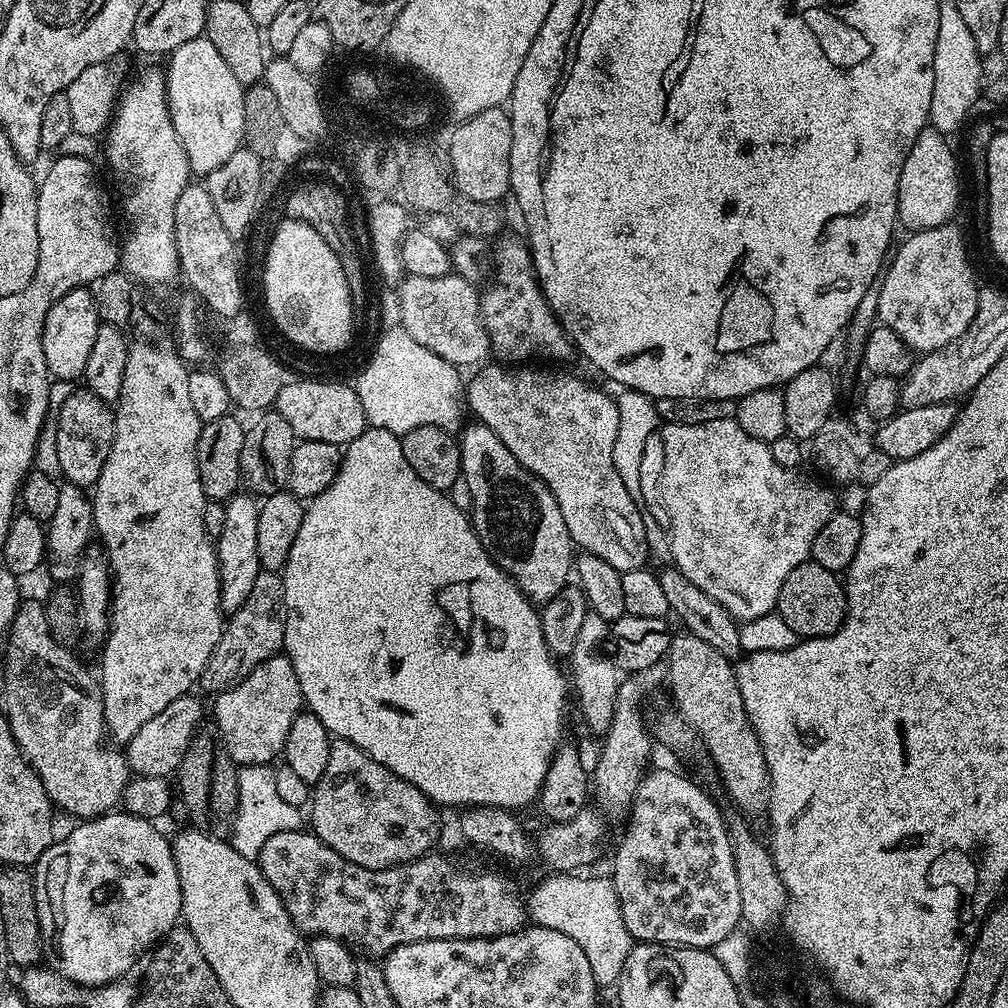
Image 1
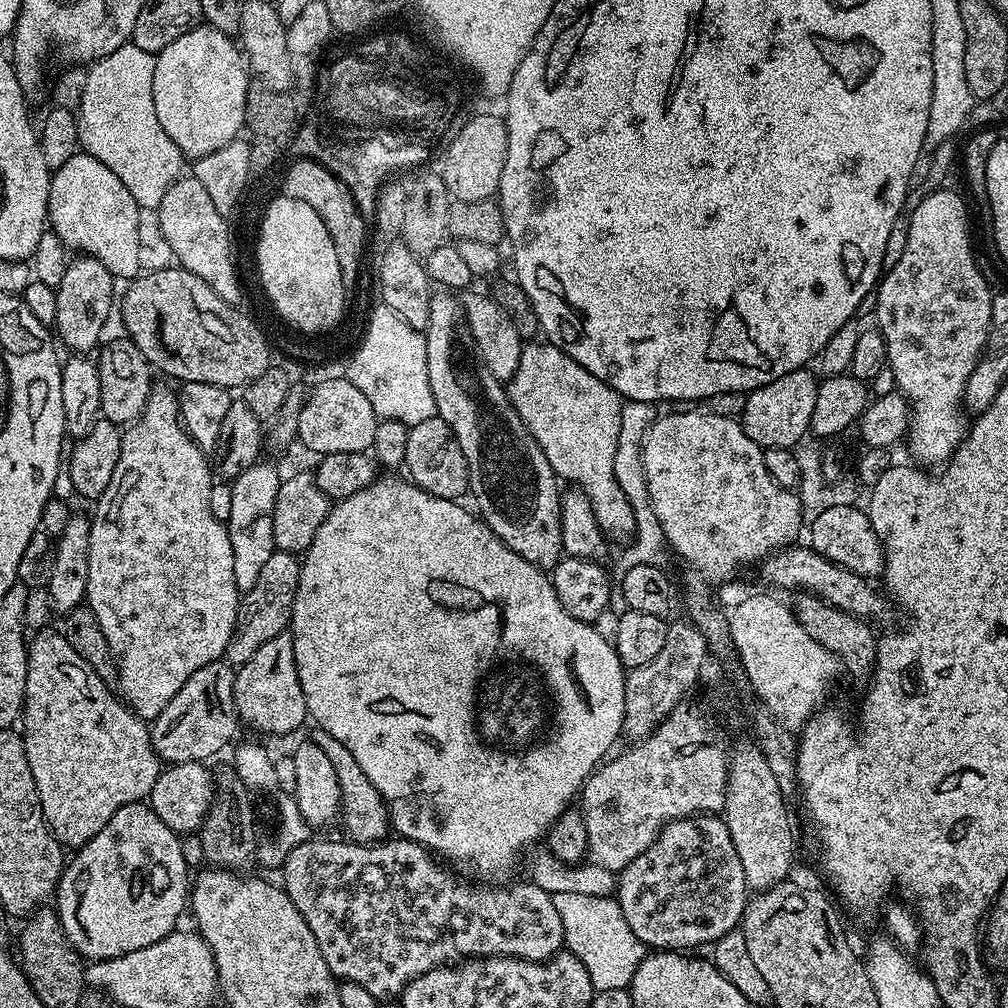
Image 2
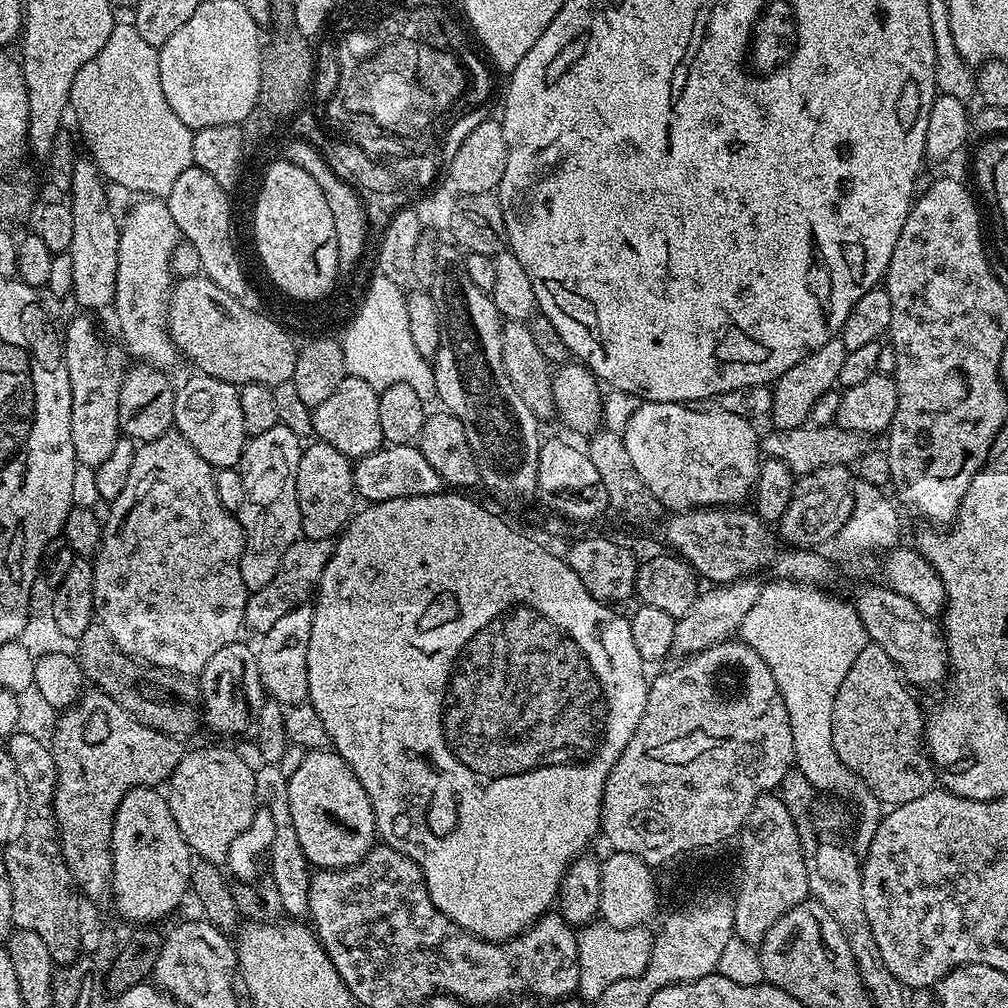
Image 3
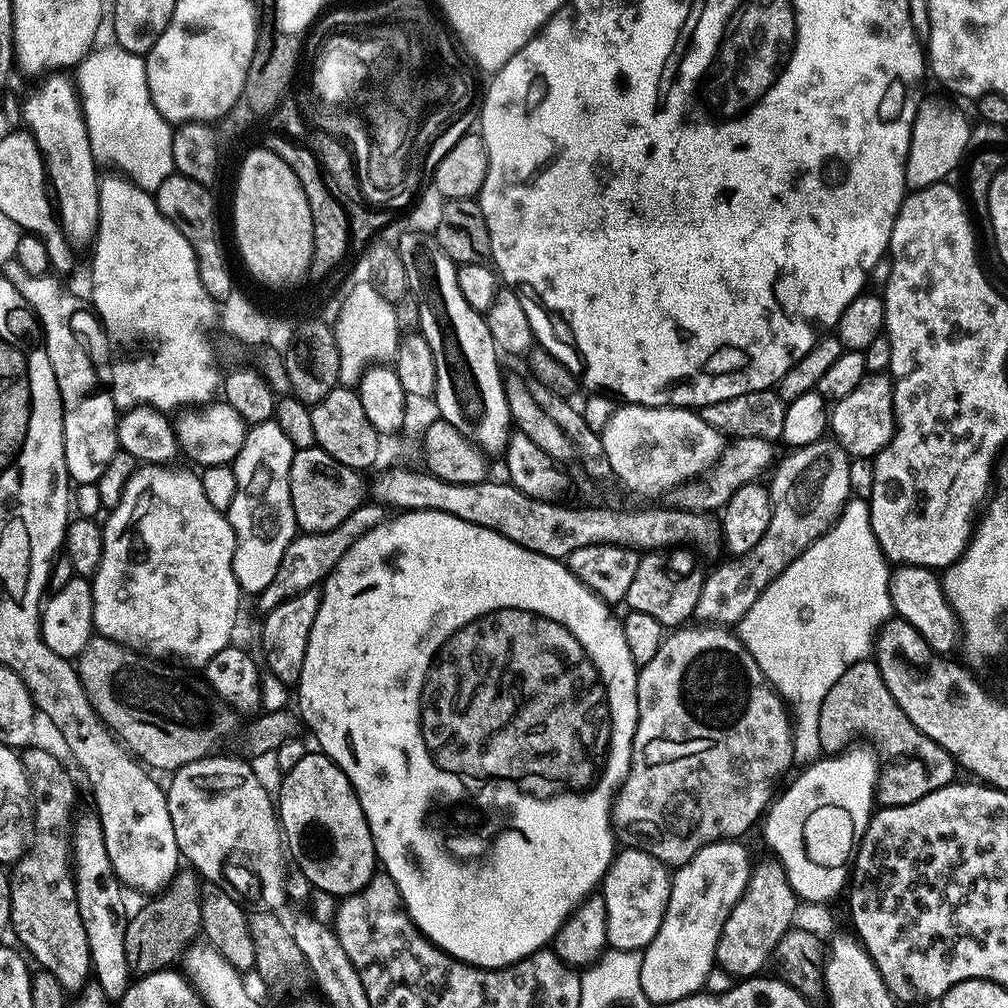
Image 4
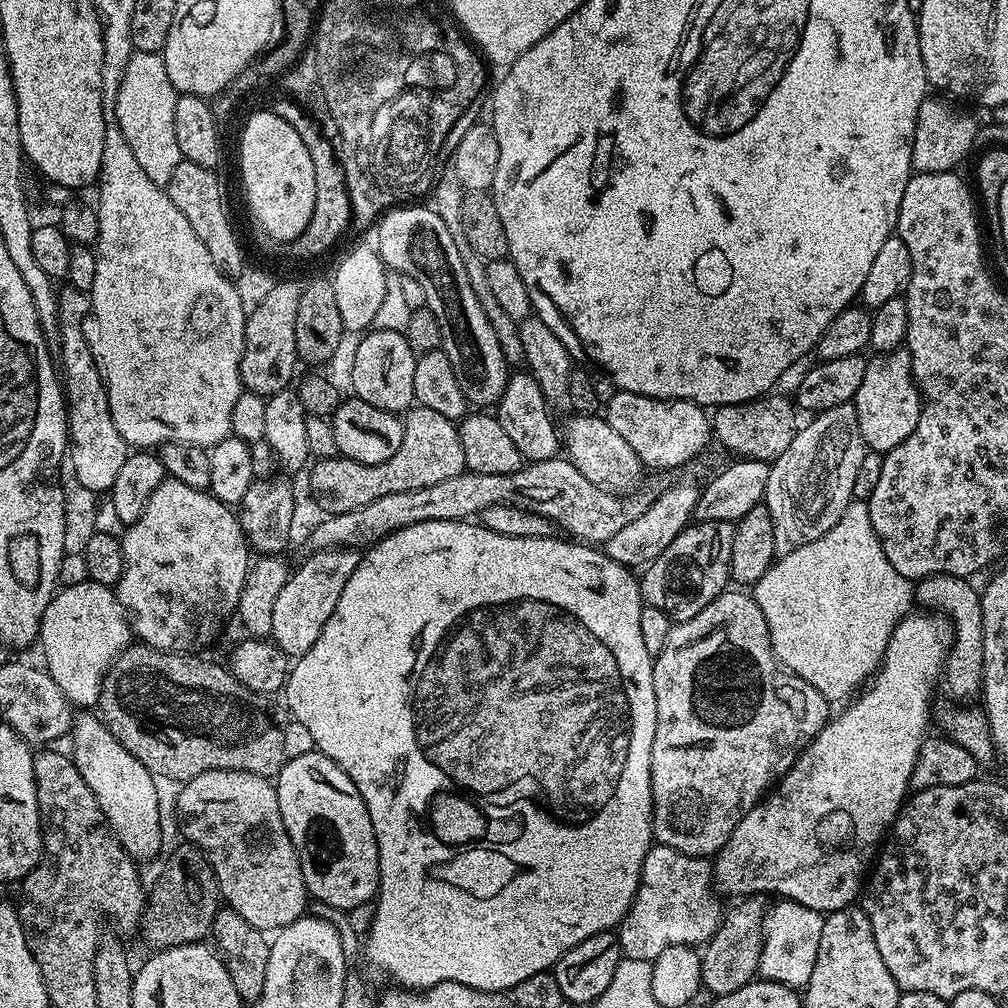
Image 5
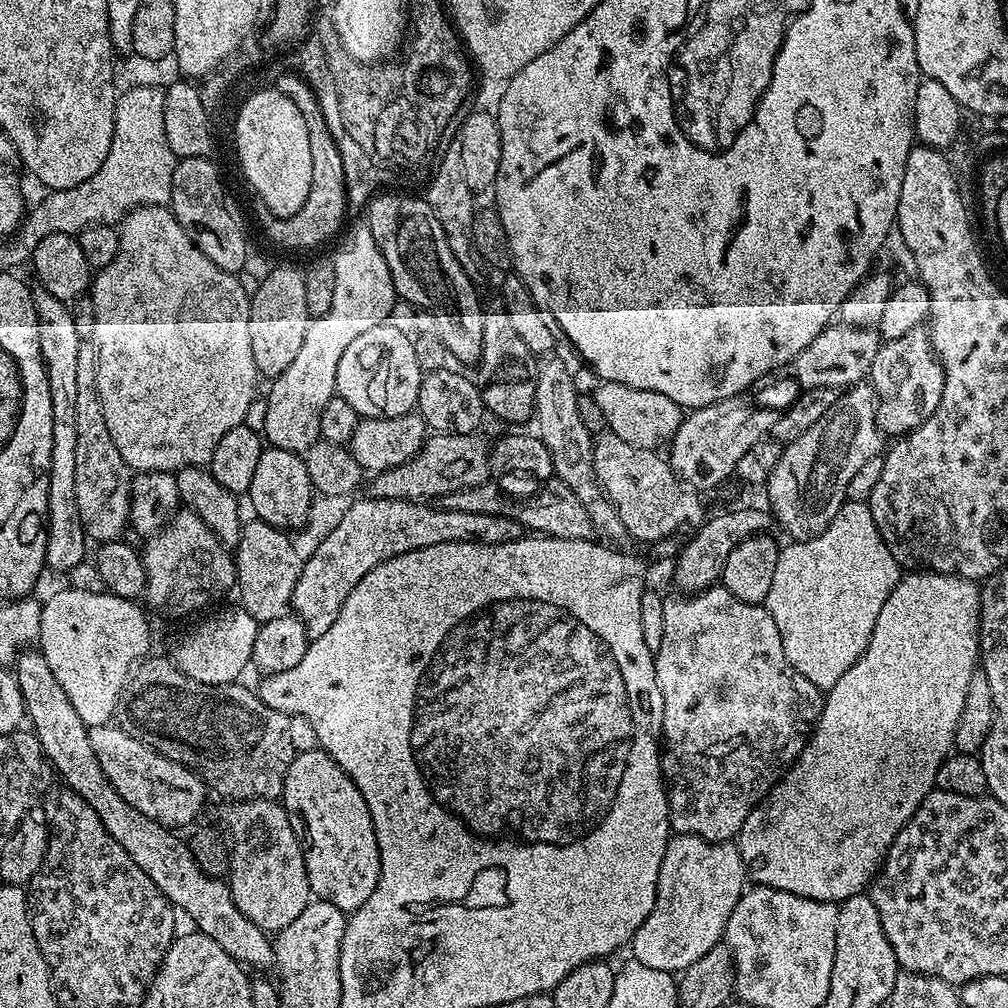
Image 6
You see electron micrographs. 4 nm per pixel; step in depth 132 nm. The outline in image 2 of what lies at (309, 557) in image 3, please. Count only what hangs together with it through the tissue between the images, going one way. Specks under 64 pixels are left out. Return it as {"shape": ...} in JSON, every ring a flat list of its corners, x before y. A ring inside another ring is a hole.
{"shape":[[275,551,270,554,270,562,258,574,258,582,240,598,240,609,236,615,236,625,224,656,229,664,239,666,250,662,250,657,270,638,285,635,292,622,292,607,298,590,300,560,291,552]]}

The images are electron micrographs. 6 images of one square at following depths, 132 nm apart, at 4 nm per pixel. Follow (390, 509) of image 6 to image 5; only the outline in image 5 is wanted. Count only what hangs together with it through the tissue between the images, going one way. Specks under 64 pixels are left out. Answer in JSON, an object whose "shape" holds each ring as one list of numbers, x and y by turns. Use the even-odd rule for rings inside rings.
{"shape":[[321,548,311,554,291,569,286,586,274,598,274,610,270,614,271,643,290,658,304,656,318,642,322,626,334,614,334,606,338,606,338,598,342,598,342,590,346,590,346,582,350,582,350,574,354,574,361,558,355,548]]}

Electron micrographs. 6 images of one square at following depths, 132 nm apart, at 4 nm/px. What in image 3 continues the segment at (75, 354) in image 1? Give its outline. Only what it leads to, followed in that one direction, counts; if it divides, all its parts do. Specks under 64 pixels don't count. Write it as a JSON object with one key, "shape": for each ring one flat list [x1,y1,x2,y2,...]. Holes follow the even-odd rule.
{"shape":[[91,158,77,159,73,166,72,199,70,203,73,212,73,237,67,250,71,265,73,266,73,284,70,293,71,299,76,299,84,308,104,308,113,303,116,298,116,270,118,268,118,256,116,250,120,241,120,230,117,217,112,217,108,209,108,192,105,181,96,163]]}

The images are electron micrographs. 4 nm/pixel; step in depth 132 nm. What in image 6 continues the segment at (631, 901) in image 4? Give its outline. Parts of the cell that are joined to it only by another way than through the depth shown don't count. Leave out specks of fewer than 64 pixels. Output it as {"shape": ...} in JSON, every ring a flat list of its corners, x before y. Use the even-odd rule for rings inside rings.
{"shape":[[694,834,673,835,662,858,654,910,631,938,631,959,654,966,654,970,683,972,723,941,726,922,744,891,746,873,735,843,715,844]]}

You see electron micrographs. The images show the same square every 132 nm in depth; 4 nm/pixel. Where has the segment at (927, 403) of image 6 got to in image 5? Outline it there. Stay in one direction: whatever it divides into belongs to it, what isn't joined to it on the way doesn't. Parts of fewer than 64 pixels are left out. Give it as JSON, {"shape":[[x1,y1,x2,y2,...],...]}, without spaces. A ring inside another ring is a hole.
{"shape":[[907,347,882,352,868,360,866,374,862,374,862,386,858,386,854,403,858,414,858,430,865,449,883,454,894,450,894,446,906,442,906,438,914,434,922,401,916,379,912,377,912,359]]}

